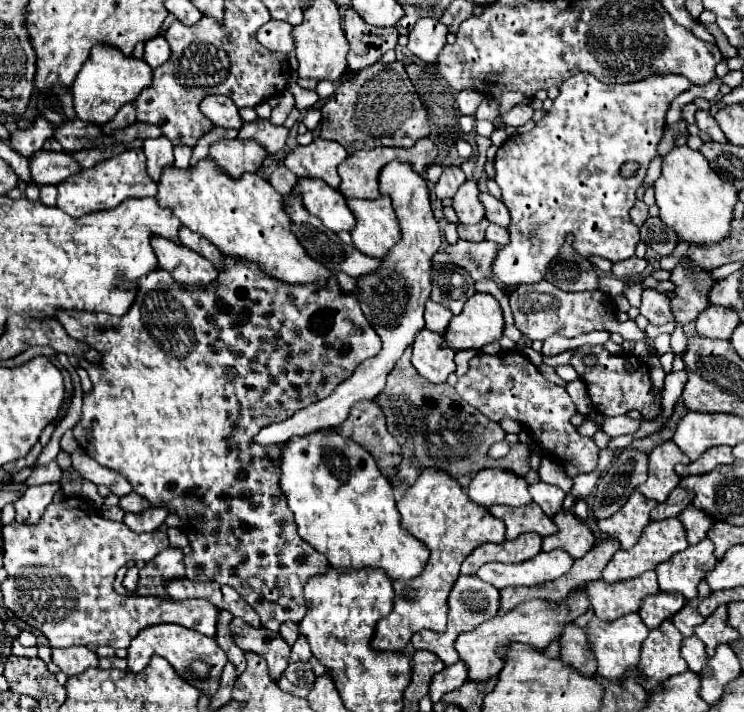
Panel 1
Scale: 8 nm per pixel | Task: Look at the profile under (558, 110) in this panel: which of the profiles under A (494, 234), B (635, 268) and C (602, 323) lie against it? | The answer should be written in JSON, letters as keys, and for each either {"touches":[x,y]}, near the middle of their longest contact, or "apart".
{"A":{"touches":[509,237]},"B":{"touches":[624,259]},"C":{"touches":[529,283]}}

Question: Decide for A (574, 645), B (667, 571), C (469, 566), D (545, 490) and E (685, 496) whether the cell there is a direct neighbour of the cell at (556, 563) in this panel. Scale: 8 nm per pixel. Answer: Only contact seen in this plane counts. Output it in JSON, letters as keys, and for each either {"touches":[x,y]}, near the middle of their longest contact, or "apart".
{"A":"apart","B":"apart","C":{"touches":[509,562]},"D":"apart","E":"apart"}

